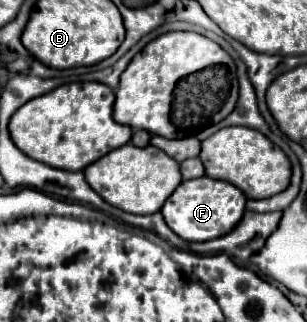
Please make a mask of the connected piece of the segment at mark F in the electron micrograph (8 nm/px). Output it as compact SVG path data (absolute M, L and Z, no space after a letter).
M201 176L195 180L181 182L179 188L167 198L161 208L161 214L167 226L187 242L207 242L219 236L225 236L233 226L241 220L245 212L245 194L223 180L213 180L209 176Z

